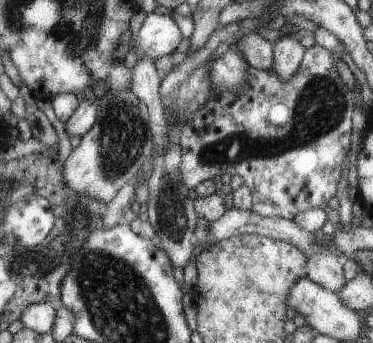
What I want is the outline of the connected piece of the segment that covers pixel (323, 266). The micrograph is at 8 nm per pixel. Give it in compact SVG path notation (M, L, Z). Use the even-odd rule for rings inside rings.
M312 253L306 261L306 277L324 289L338 293L347 283L342 277L342 265L332 253Z

